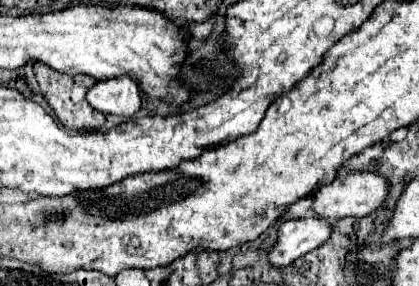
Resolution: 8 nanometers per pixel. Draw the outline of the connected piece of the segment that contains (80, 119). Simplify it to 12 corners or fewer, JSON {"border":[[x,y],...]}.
{"border":[[35,64],[47,104],[69,130],[97,130],[107,120],[91,108],[91,76]]}

